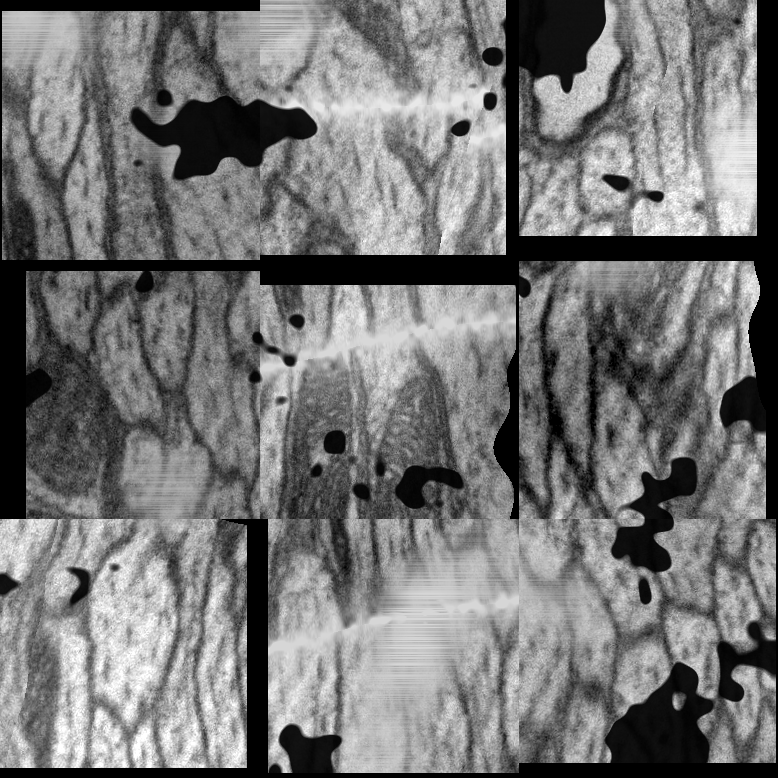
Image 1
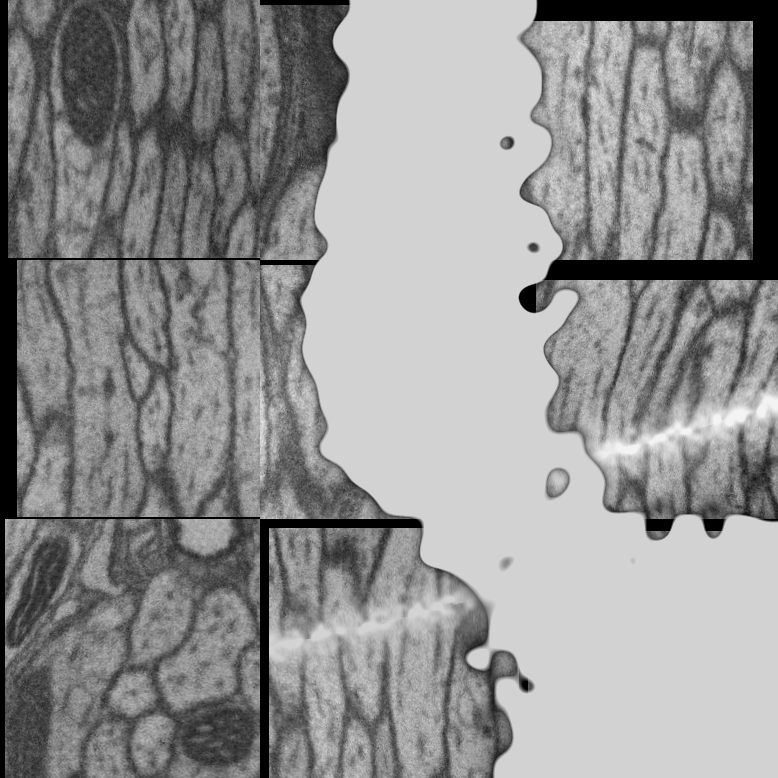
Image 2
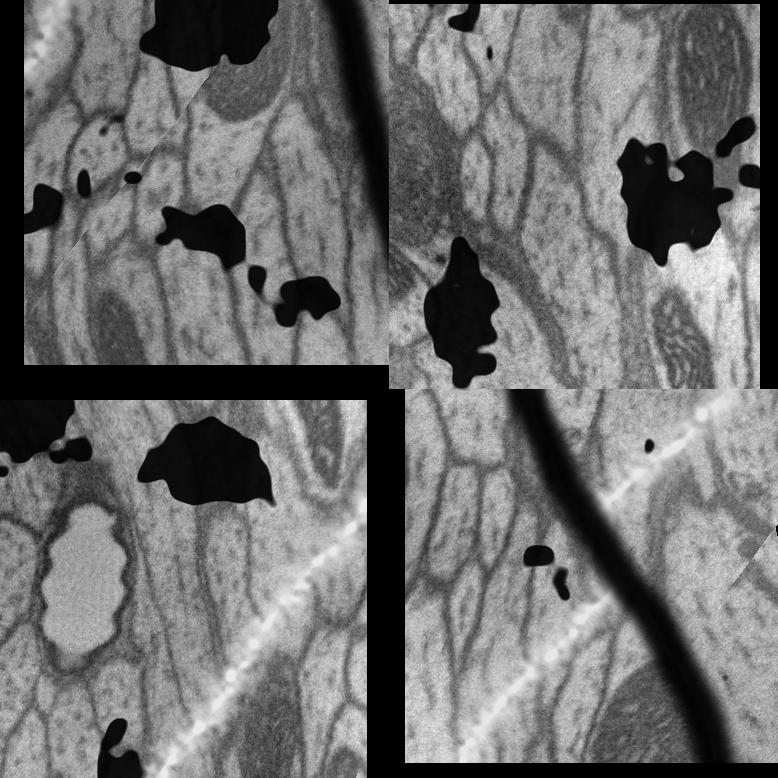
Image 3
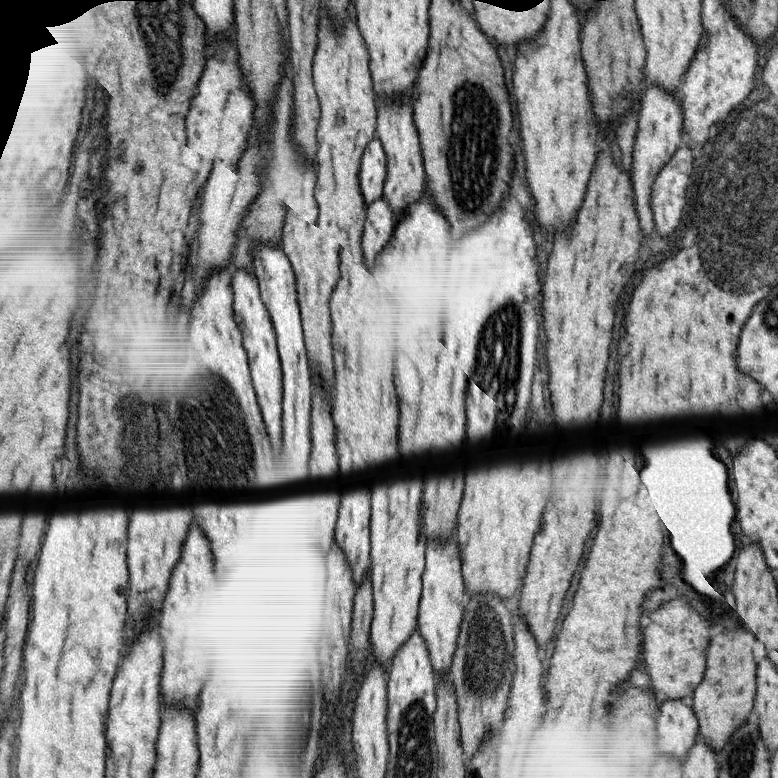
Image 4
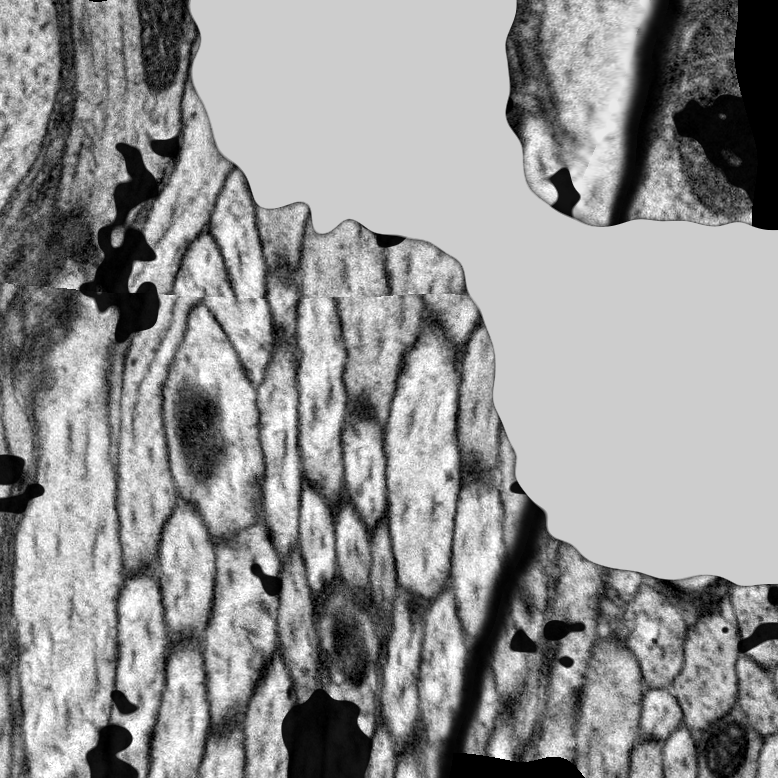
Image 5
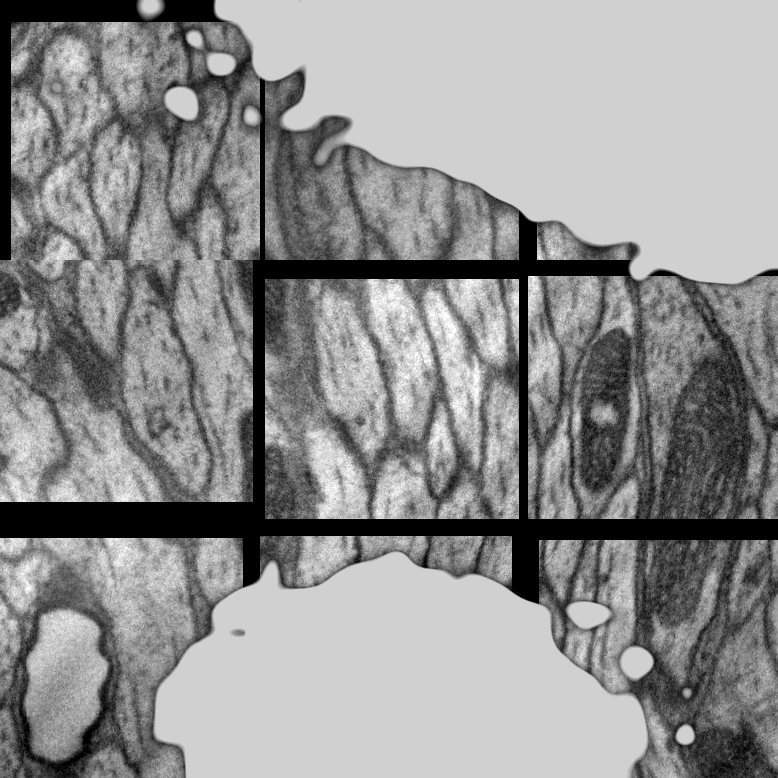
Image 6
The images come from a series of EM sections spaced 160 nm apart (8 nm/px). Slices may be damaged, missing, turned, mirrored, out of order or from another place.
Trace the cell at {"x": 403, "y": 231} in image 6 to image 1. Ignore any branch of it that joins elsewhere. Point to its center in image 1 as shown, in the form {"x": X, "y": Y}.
{"x": 132, "y": 613}

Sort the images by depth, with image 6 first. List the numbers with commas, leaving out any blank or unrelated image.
6, 1, 3, 4, 5, 2

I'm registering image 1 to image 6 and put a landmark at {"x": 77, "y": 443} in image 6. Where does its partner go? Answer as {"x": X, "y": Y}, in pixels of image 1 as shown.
{"x": 328, "y": 169}

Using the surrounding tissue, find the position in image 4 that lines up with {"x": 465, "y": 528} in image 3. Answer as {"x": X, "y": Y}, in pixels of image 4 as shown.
{"x": 388, "y": 212}

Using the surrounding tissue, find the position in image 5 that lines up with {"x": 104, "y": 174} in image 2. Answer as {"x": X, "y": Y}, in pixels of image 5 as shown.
{"x": 371, "y": 708}

